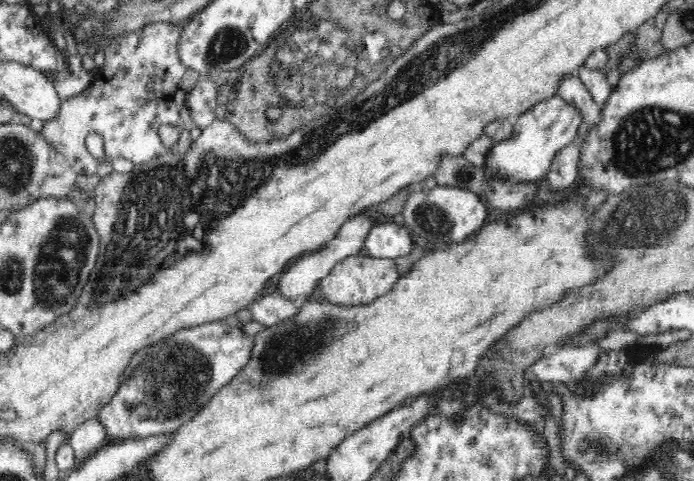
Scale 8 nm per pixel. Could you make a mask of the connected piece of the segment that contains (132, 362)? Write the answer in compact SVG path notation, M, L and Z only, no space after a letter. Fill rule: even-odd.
M225 320L204 321L198 326L180 328L172 336L133 352L128 364L125 364L117 378L119 385L111 396L112 400L104 404L92 419L95 419L95 422L104 429L106 435L120 440L146 438L156 433L174 433L179 426L196 417L214 394L238 374L238 371L249 361L252 346L252 337L246 337L236 327L230 328Z

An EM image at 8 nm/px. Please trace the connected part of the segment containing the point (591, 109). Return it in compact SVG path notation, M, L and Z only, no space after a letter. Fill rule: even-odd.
M578 75L564 76L564 80L558 84L557 96L560 96L581 114L581 122L585 123L587 127L596 128L604 122L602 107L594 100Z

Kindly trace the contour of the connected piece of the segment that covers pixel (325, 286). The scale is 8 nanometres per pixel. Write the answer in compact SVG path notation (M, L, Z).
M356 254L340 260L332 273L322 282L322 297L332 304L356 304L364 306L385 296L401 276L394 260Z

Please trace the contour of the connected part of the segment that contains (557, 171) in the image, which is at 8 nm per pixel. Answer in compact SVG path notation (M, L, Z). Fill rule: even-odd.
M576 142L559 148L546 174L552 186L563 191L576 185L580 169L580 146Z

